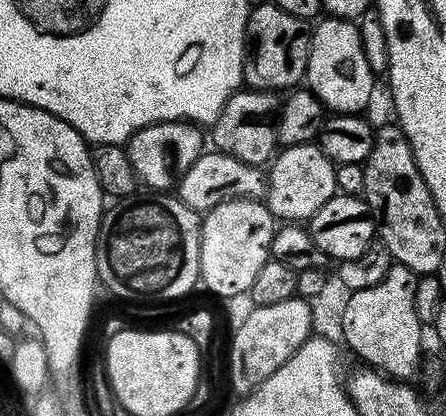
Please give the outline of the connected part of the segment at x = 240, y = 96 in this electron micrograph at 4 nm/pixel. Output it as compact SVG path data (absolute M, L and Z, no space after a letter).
M241 89L234 92L226 101L222 113L218 113L215 123L211 124L211 146L230 157L238 157L238 161L252 167L267 164L278 151L276 122L281 106L281 96L275 90Z

